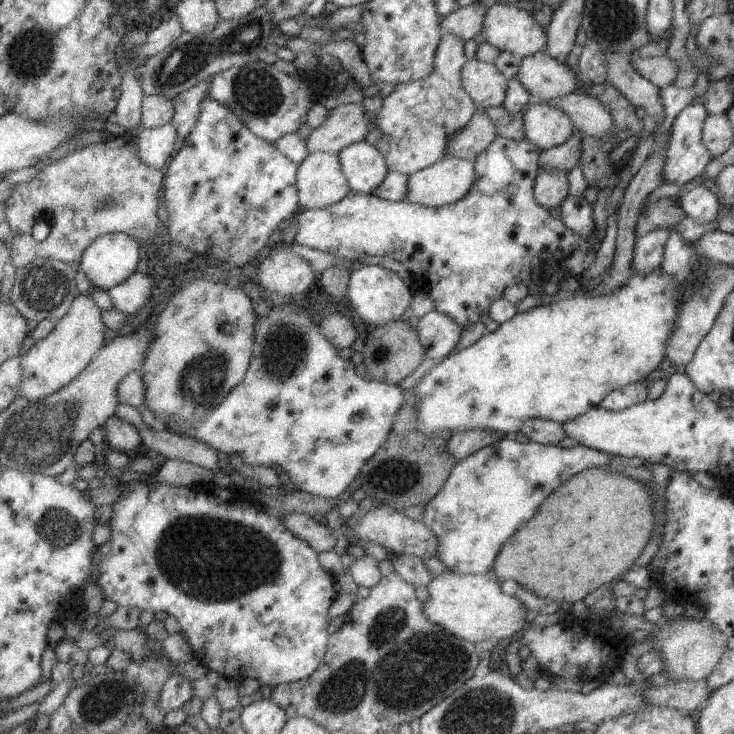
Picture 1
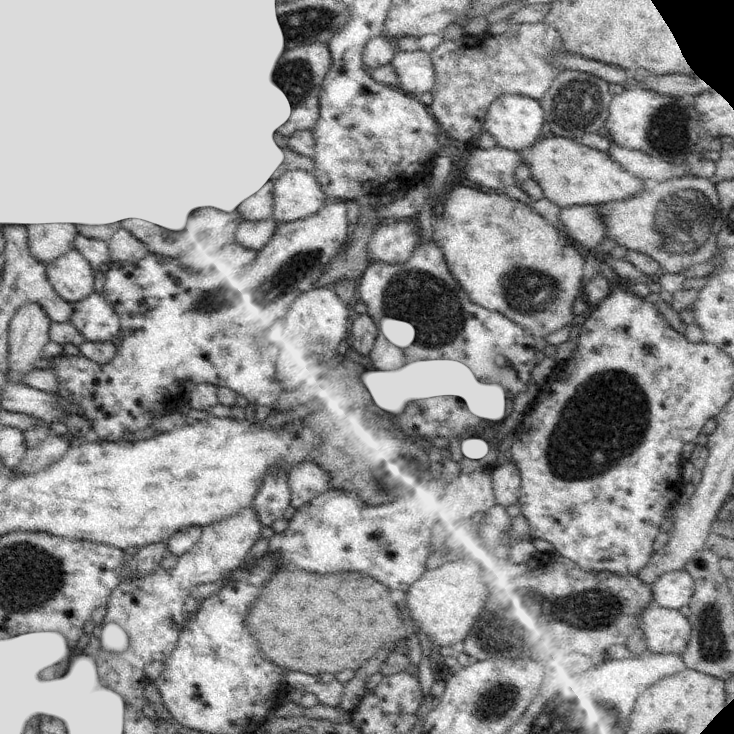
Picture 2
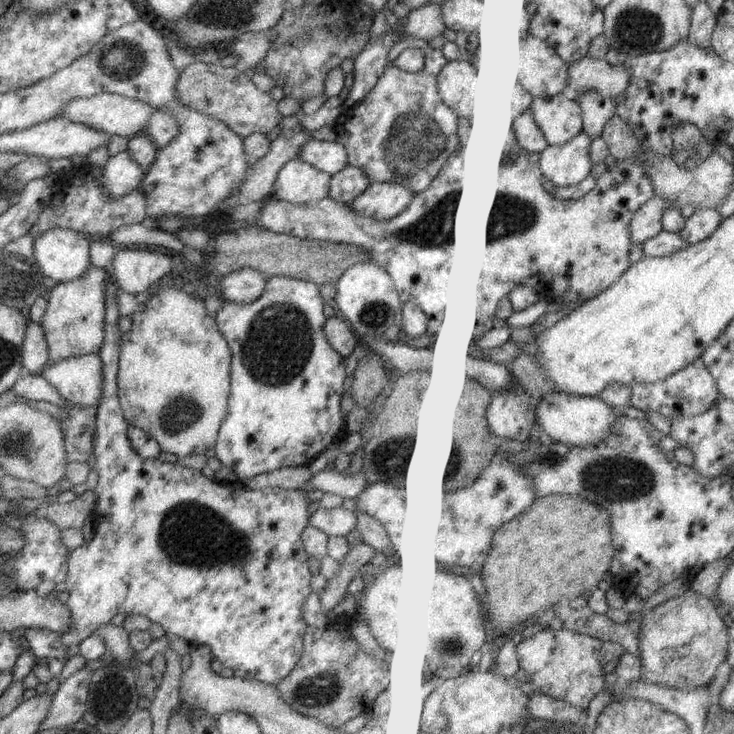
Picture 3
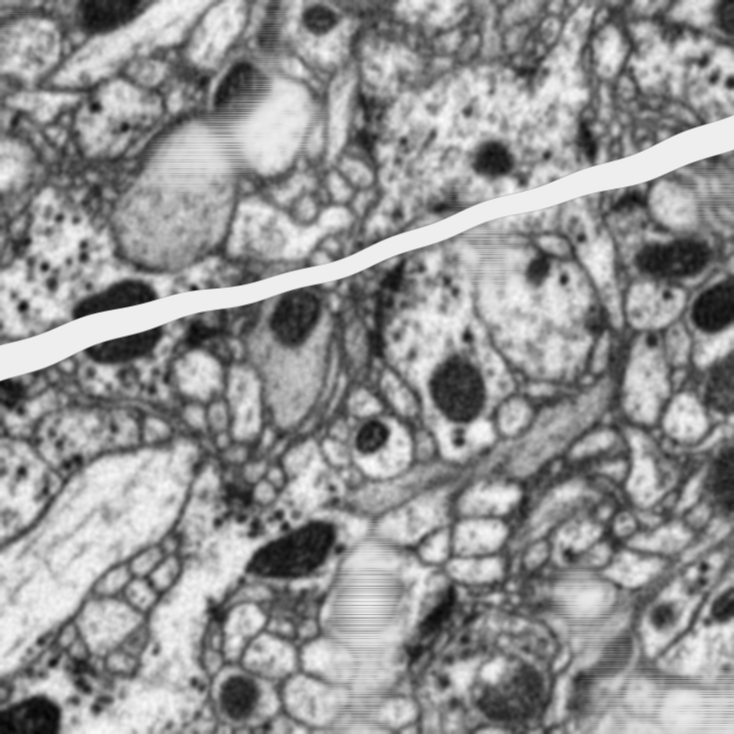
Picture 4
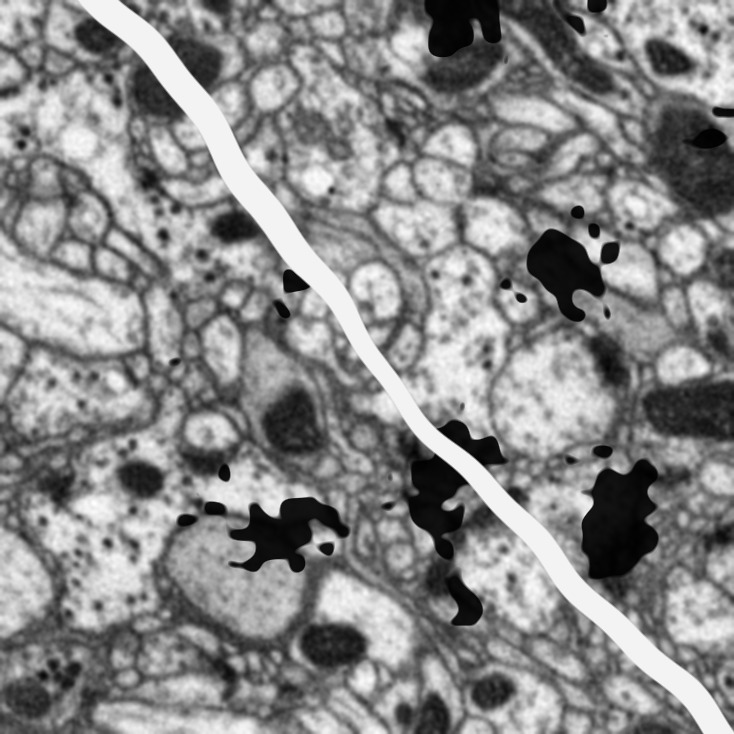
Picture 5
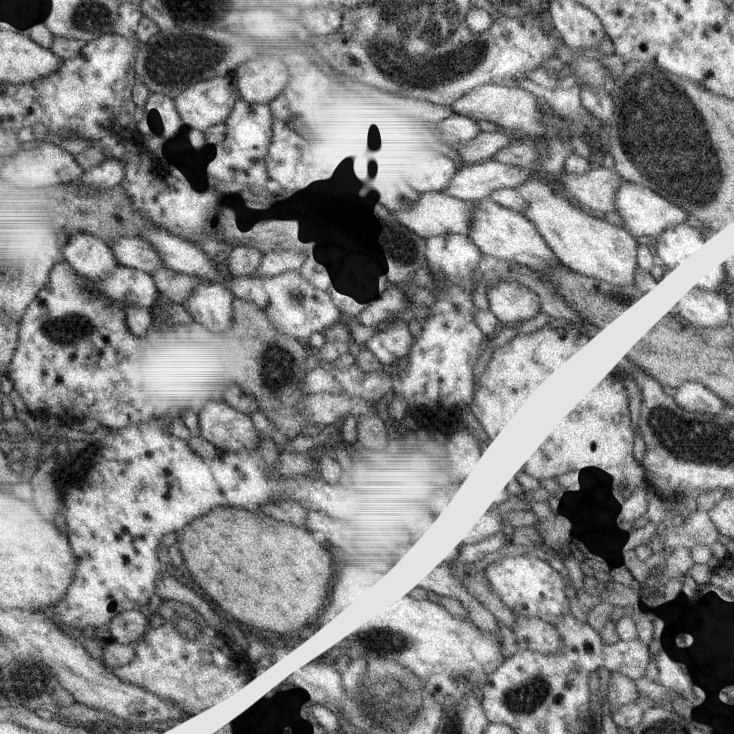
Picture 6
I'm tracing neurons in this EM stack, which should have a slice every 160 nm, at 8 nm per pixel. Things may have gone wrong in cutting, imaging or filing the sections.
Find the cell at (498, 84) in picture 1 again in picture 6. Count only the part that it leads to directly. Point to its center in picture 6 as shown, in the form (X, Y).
(261, 80)

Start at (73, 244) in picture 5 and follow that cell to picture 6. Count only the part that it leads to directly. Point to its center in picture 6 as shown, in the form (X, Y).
(92, 258)

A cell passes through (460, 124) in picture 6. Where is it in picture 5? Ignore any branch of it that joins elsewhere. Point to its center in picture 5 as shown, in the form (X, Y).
(456, 143)

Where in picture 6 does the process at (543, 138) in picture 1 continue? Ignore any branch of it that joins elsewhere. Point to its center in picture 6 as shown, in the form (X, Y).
(207, 104)

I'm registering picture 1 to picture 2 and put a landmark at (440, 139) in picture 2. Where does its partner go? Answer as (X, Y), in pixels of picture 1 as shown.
(168, 226)

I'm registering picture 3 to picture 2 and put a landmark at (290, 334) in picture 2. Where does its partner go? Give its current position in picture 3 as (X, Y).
(389, 287)

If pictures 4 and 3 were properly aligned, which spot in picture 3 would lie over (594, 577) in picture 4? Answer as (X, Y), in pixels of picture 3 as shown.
(185, 115)

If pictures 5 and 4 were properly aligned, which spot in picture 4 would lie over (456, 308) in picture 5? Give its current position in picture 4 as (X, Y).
(466, 412)

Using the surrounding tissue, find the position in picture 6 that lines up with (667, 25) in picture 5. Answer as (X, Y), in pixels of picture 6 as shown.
(645, 15)

